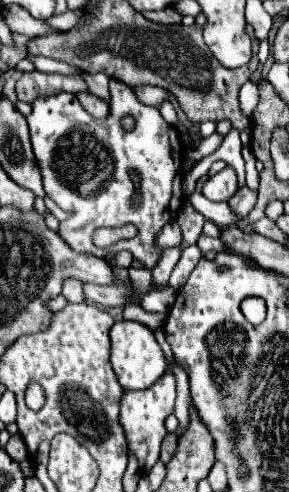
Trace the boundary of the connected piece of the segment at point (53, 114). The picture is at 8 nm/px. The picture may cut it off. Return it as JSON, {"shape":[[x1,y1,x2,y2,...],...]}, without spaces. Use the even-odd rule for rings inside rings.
{"shape":[[112,78,109,82,109,93,111,96,111,110,105,120,95,120,89,118,89,114,83,110,79,104,77,96,61,92,55,96,41,96,39,100,33,102,33,112,27,116,29,130,31,130,31,144,33,144,33,154,37,158,37,164,41,168,41,178,43,178,43,188,49,198,57,202,57,206,65,212,73,212,71,218,59,222,59,236,79,254,93,254,97,258,105,258,107,254,117,254,121,250,129,250,135,260,139,260,145,268,155,268,157,262,161,260,161,248,155,244,155,238,159,230,175,218,179,212,181,202,185,200,185,194,181,192,181,180,183,180,183,146,177,142,177,136,173,128,161,118,159,110,153,106,145,106,135,98,135,92,121,84,119,80],[131,116,135,120,133,130,123,130,121,128,121,118],[129,168,135,168,141,174,141,186,139,186,139,200,133,202,135,188,129,178],[125,224,135,224,137,226,137,236,131,240,119,240,117,244,109,248,95,248,91,236,95,228,115,228,115,226,125,226]]}

